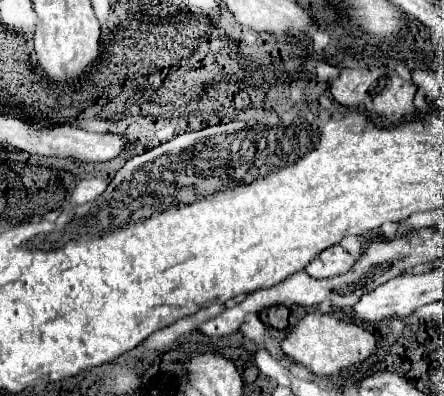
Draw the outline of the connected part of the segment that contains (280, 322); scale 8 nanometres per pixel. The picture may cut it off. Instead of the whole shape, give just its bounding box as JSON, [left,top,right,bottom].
[262,304,288,330]

